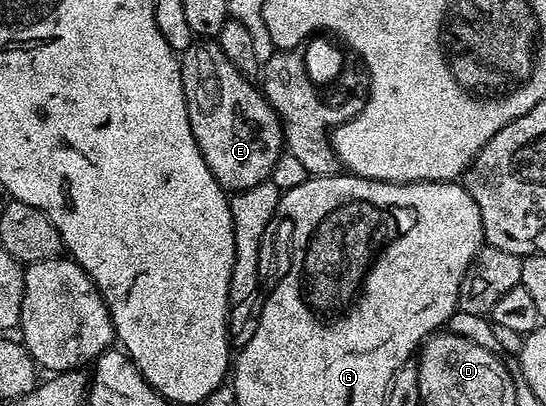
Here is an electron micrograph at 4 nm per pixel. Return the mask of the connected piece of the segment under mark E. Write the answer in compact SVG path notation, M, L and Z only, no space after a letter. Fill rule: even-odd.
M199 39L191 44L181 55L179 66L181 83L185 87L185 103L189 111L189 127L193 127L195 146L201 151L217 183L228 191L238 191L268 180L279 161L279 152L282 154L285 146L279 117L263 96L260 86L252 78L239 73L237 67L225 57L225 51L221 51L218 44L211 39Z

